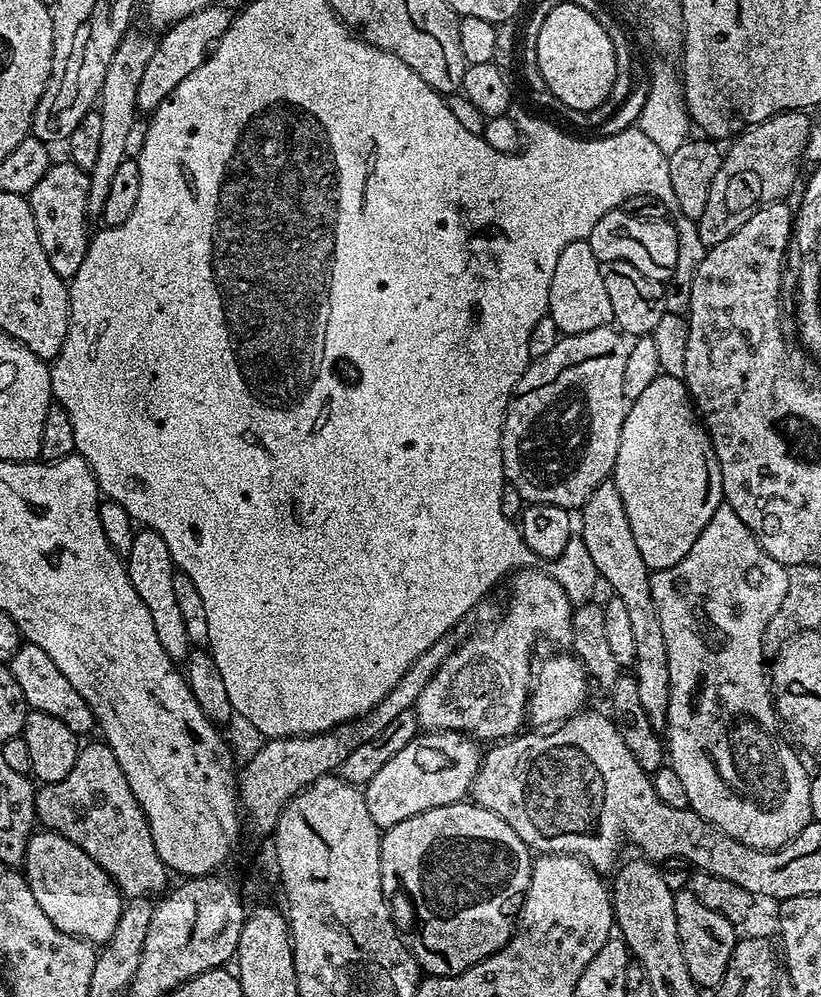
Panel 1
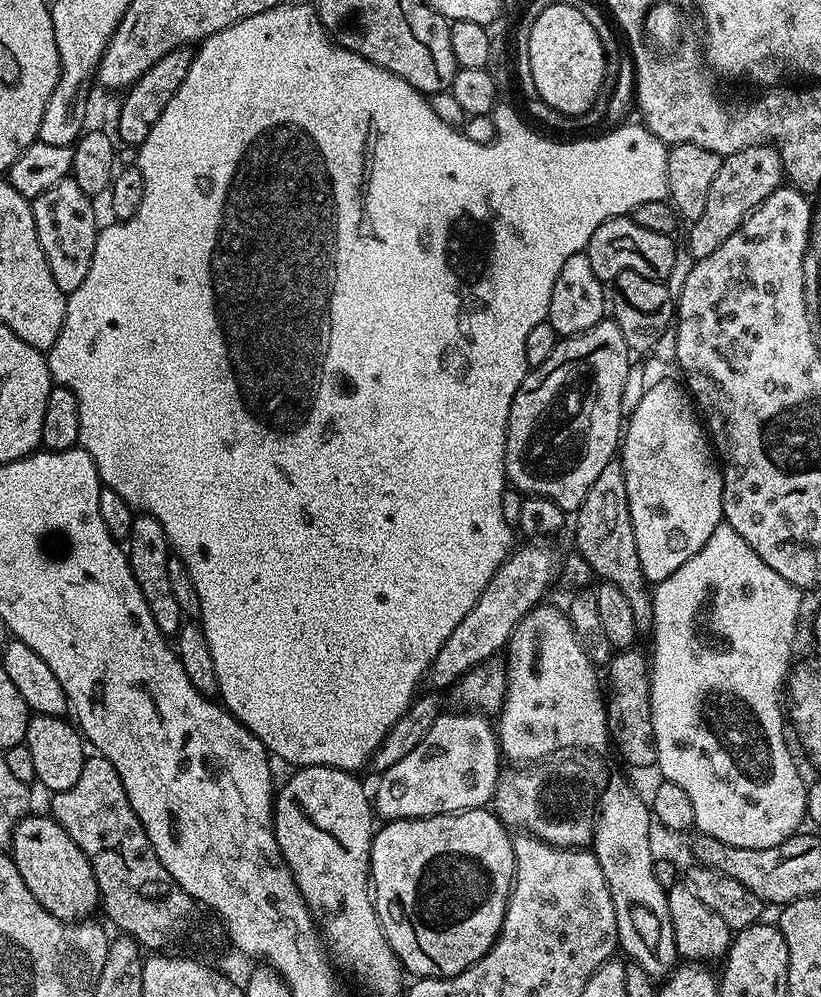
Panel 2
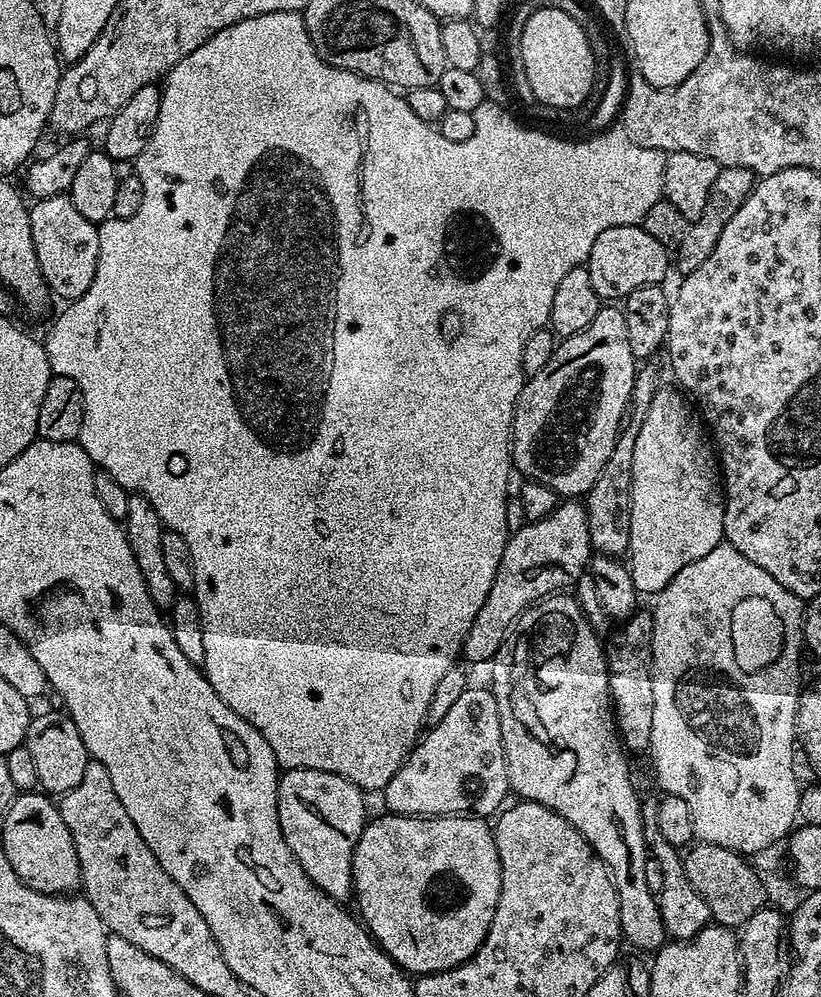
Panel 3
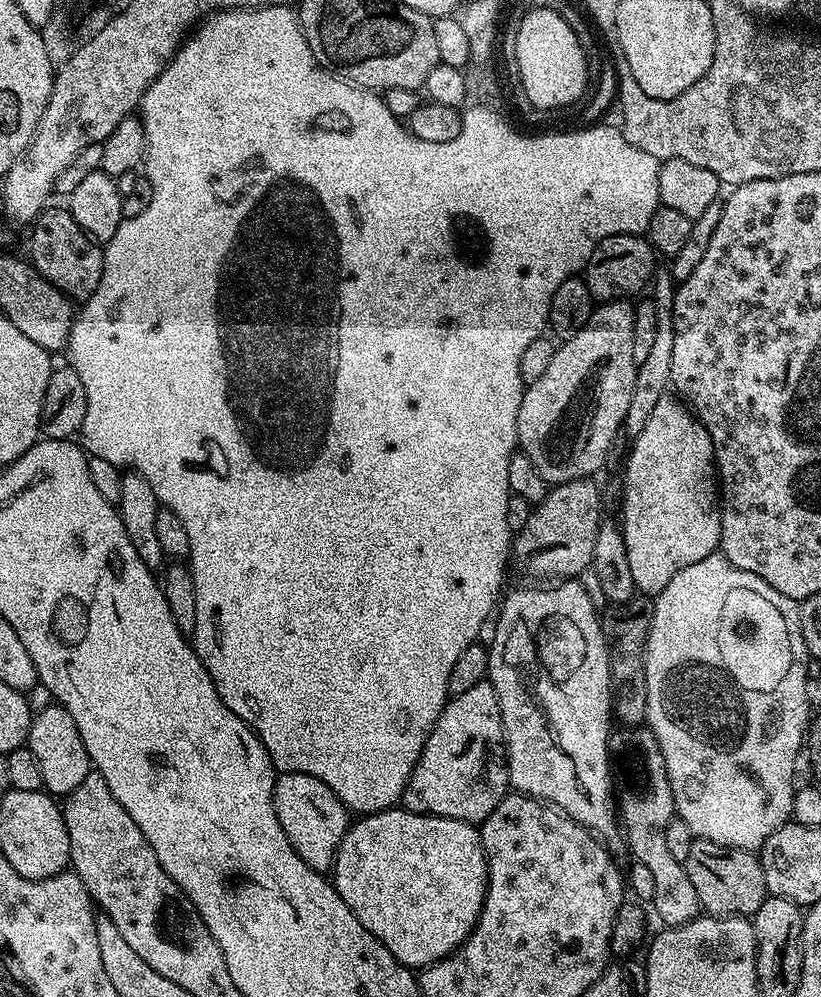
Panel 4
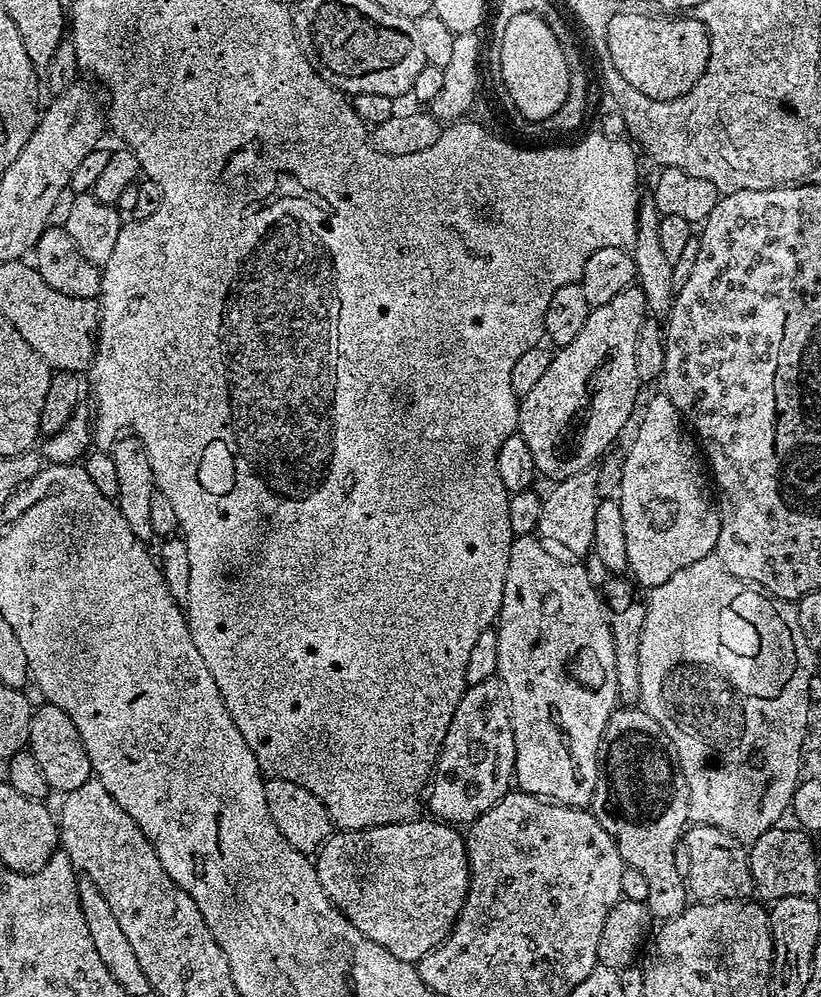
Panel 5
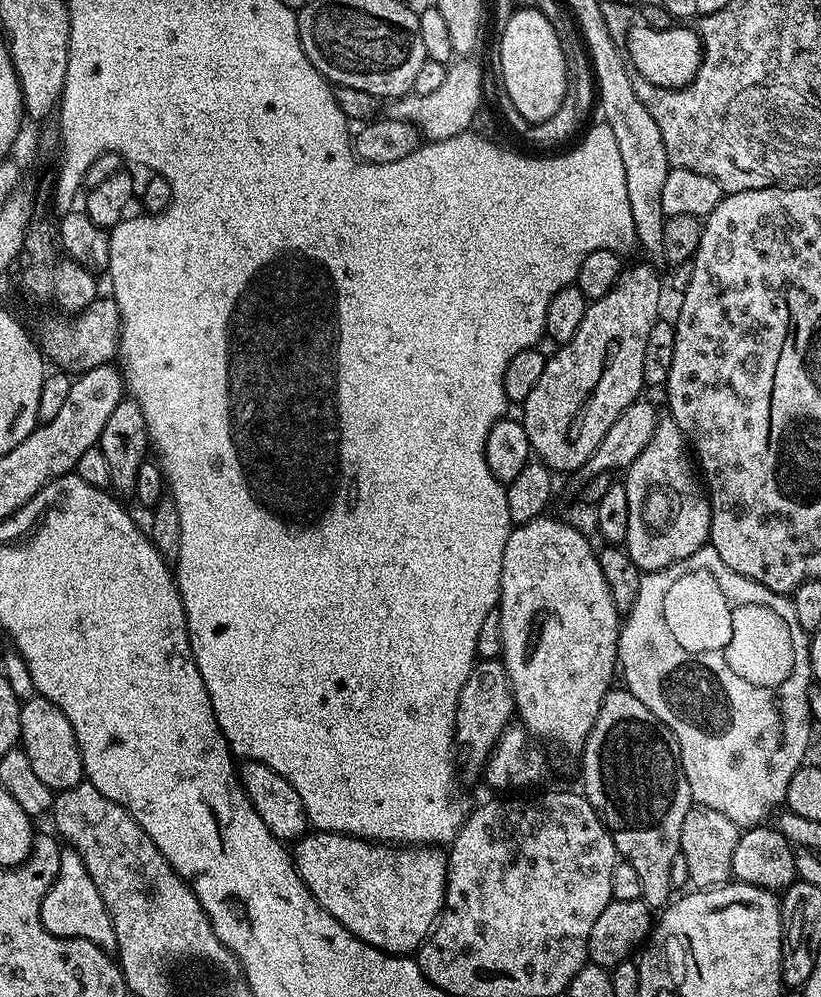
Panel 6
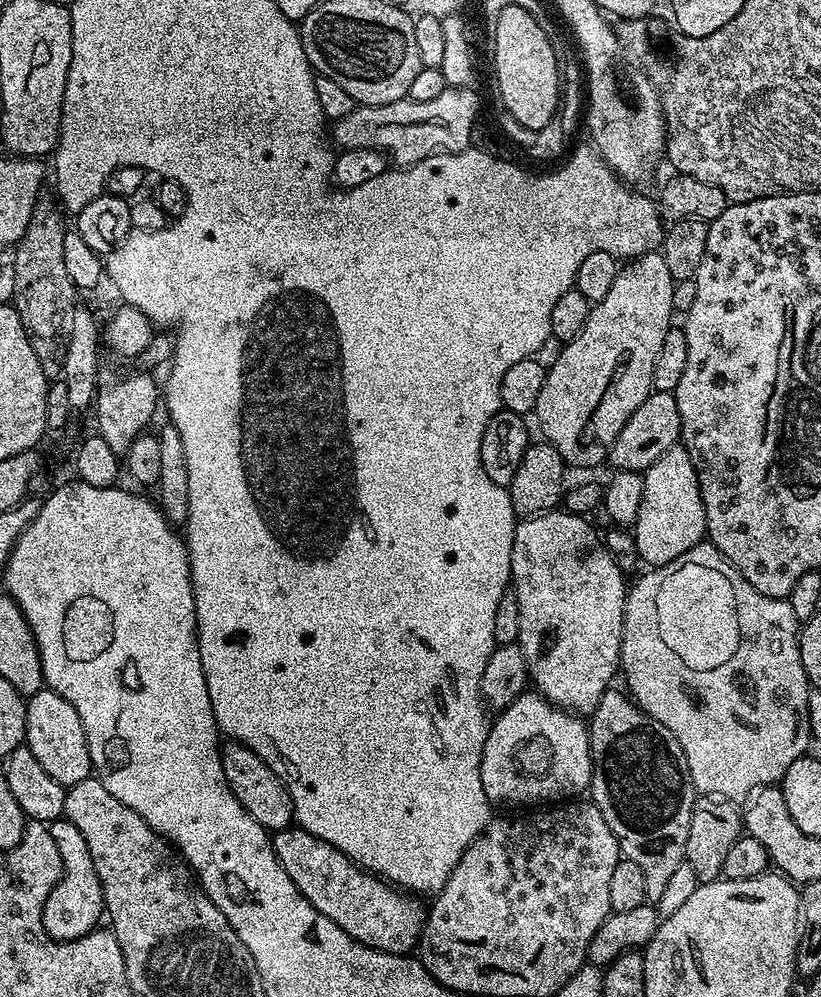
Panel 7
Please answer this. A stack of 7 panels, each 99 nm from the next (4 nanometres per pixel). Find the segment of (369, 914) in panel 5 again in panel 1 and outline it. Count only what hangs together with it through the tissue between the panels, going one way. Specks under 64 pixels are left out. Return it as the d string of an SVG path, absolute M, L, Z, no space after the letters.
M461 802L450 806L438 806L434 810L426 810L414 818L406 818L406 822L398 822L380 837L382 890L385 897L390 898L390 911L393 920L396 921L397 929L406 937L406 943L411 948L417 964L428 976L459 976L467 968L473 968L475 964L487 960L507 944L518 923L518 913L524 902L524 895L528 893L533 863L533 853L528 845L522 842L522 838L518 838L518 834L514 834L512 827L502 818L498 818L498 814L480 807L475 802Z

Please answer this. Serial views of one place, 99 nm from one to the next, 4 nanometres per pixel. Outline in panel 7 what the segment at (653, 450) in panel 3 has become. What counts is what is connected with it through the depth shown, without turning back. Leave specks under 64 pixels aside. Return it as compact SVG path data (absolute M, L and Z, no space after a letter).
M683 446L666 450L654 466L643 473L642 506L638 506L638 518L634 525L636 549L643 563L659 566L674 562L686 550L705 539L708 519L696 477L692 455Z

